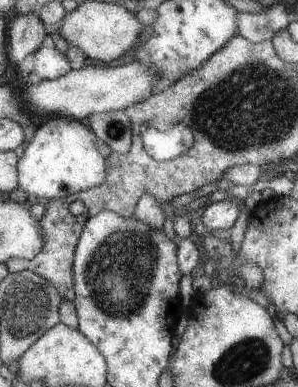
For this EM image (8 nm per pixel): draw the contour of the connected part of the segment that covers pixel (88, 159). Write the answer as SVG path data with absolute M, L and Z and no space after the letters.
M50 117L46 123L42 123L30 143L26 145L22 157L20 157L20 189L28 193L30 201L38 199L48 199L56 201L58 197L68 197L70 193L82 193L82 189L92 189L104 183L108 177L108 163L106 159L98 153L94 145L94 131L86 125L86 121L78 119L68 119L68 117Z

